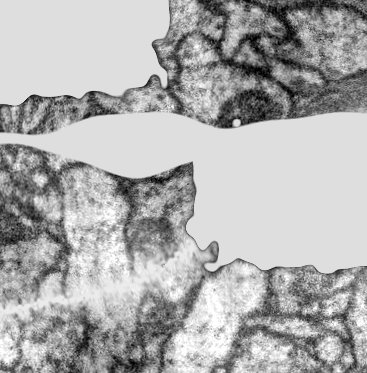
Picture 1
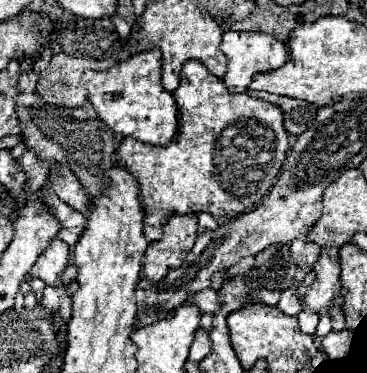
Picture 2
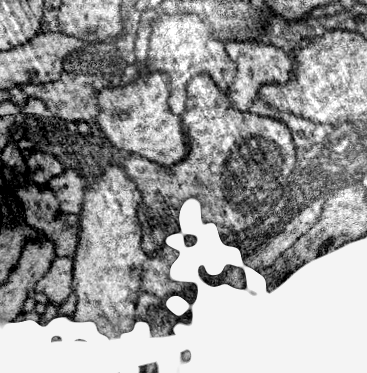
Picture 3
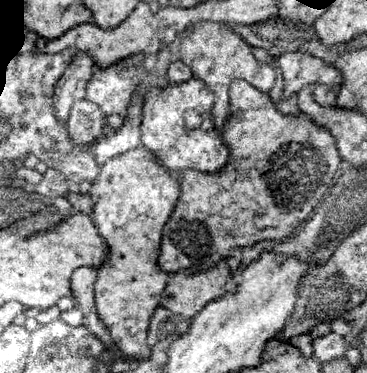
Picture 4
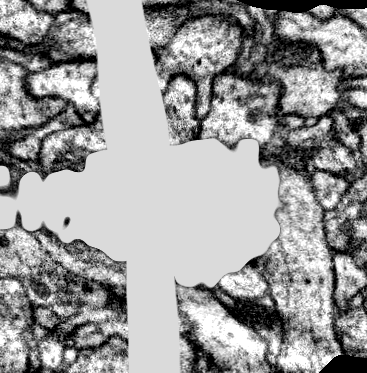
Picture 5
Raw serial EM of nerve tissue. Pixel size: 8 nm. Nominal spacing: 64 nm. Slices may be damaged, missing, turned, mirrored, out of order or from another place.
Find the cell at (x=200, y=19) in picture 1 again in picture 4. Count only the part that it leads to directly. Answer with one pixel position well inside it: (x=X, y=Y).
(x=217, y=55)

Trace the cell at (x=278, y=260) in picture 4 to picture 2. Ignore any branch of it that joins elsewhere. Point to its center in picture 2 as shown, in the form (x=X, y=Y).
(x=163, y=347)

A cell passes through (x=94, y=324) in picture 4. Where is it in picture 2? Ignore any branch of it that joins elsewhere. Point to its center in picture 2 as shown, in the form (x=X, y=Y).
(x=55, y=258)

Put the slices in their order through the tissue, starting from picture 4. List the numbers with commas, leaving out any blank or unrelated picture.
4, 1, 5, 3, 2

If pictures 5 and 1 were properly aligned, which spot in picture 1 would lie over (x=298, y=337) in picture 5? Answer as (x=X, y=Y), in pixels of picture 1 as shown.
(x=121, y=339)

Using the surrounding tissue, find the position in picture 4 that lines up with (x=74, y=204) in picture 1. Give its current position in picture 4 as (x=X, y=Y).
(x=112, y=198)

